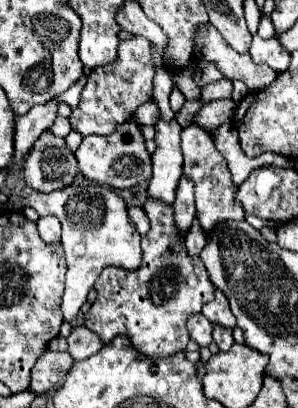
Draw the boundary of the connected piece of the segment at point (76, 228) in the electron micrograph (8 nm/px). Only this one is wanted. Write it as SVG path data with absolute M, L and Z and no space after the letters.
M72 184L48 194L32 192L28 198L24 198L24 204L34 208L40 216L56 216L62 224L62 246L68 262L66 296L70 296L62 298L62 308L70 308L70 312L80 308L104 266L120 266L126 270L136 270L140 266L140 234L128 218L124 200L114 194L114 190L96 184Z

